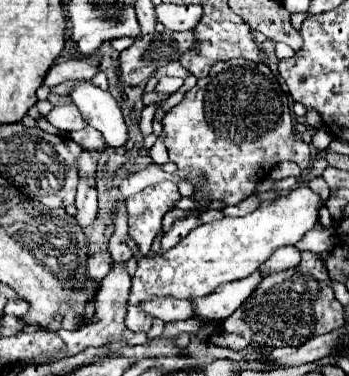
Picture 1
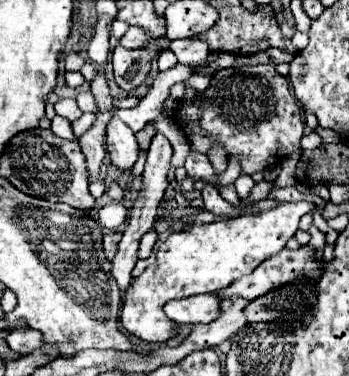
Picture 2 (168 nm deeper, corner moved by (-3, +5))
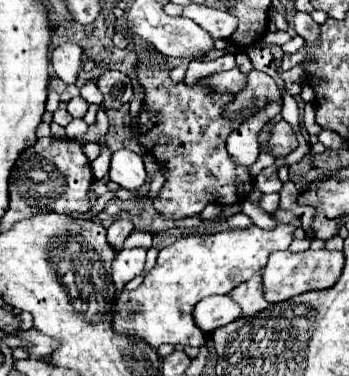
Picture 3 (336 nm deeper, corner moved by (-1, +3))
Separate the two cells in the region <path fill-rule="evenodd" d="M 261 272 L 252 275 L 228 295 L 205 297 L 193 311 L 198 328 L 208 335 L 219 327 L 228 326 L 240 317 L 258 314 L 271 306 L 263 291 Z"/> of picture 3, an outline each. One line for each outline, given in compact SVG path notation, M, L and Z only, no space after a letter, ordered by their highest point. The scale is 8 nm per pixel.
M259 272L230 292L232 300L236 300L242 308L241 317L258 314L271 306L271 303L266 301L262 283L262 274Z
M230 294L205 297L193 311L198 328L208 335L219 327L228 326L242 315L242 308Z

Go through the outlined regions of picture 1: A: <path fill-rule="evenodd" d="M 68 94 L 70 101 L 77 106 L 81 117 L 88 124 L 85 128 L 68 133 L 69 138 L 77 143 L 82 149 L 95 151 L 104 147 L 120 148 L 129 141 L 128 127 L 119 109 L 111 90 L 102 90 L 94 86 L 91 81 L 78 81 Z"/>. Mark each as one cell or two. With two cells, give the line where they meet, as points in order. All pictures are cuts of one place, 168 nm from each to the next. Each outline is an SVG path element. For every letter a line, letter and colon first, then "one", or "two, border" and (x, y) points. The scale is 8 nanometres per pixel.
A: two, border (88, 125), (91, 125), (100, 133), (106, 146)

